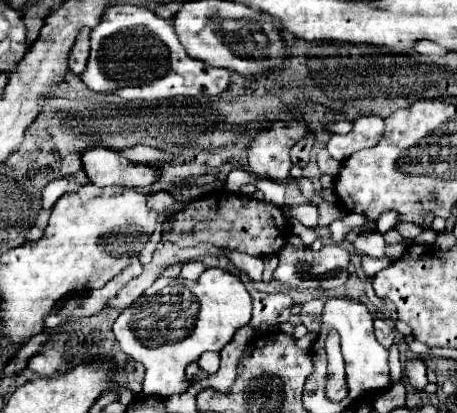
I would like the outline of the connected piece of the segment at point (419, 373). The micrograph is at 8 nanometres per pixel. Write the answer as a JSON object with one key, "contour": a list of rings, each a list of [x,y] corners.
{"contour":[[[409,357],[405,361],[405,375],[407,375],[407,381],[413,389],[421,391],[425,385],[427,385],[427,367],[423,365],[421,359],[413,359]]]}

